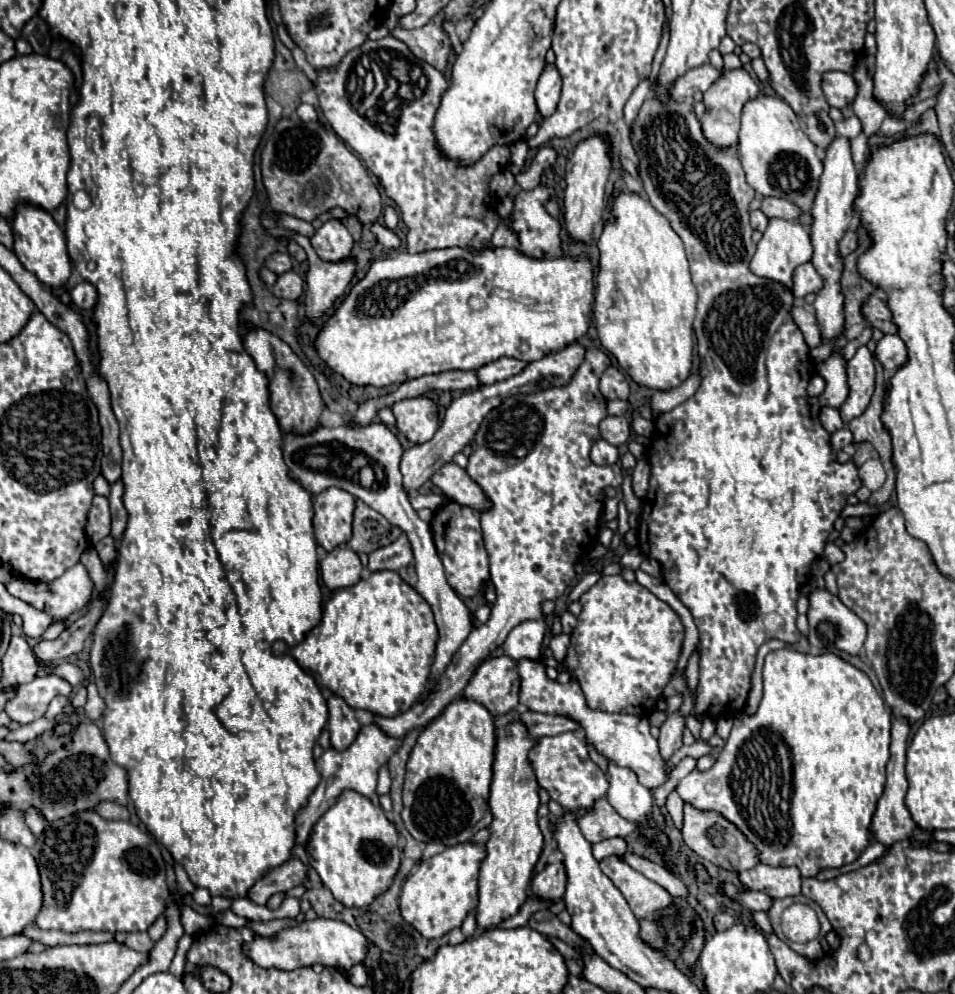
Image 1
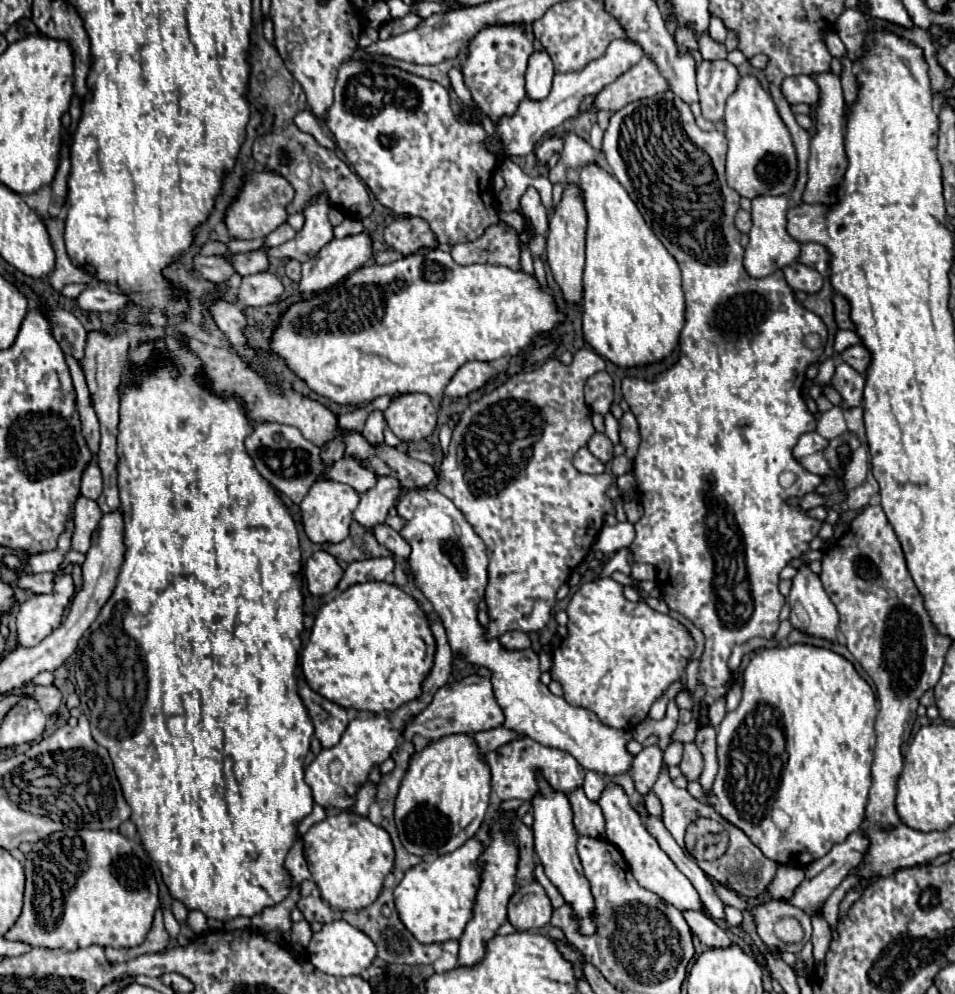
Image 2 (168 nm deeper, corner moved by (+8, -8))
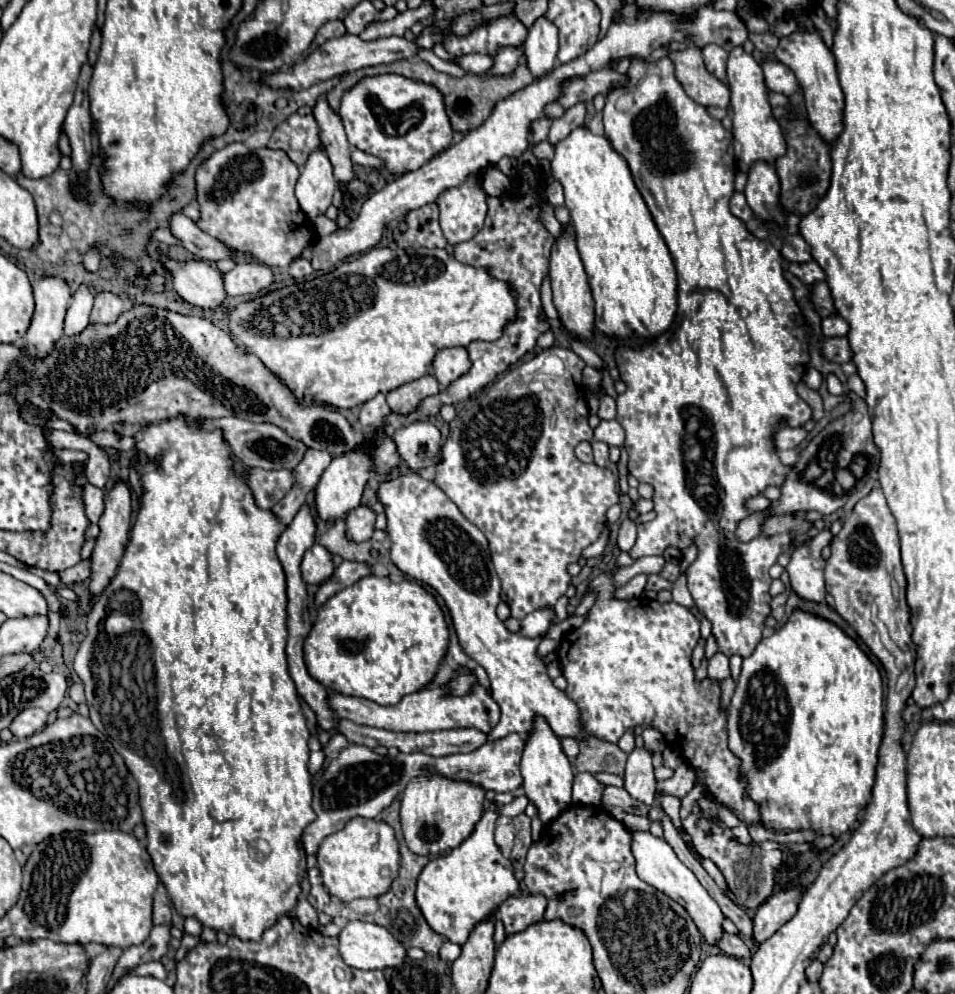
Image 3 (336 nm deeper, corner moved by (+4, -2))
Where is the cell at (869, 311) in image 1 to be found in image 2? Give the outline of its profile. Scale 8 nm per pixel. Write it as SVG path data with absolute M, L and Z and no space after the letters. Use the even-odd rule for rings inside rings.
M836 294L834 296L834 306L836 306L836 322L838 322L838 326L846 328L846 330L854 330L856 324L850 318L850 302L842 294Z

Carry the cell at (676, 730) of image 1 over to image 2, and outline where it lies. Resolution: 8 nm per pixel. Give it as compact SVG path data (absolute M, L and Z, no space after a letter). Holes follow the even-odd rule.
M648 746L640 754L634 756L632 778L634 778L634 786L640 794L646 796L652 790L656 778L660 776L662 760L664 760L664 752L660 750L660 746Z

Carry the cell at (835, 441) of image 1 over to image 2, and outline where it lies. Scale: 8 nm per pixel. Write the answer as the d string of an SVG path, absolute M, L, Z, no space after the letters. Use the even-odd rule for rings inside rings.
M808 432L808 434L802 434L796 448L794 448L794 456L796 458L804 458L808 454L814 454L814 452L822 452L826 450L828 446L828 440L822 438L818 432Z

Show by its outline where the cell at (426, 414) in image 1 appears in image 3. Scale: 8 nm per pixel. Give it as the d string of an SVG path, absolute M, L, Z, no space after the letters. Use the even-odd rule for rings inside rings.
M428 374L428 376L422 376L420 380L414 380L414 382L402 384L400 388L394 388L392 392L386 394L386 400L388 400L390 410L408 414L420 404L422 398L438 394L438 392L440 392L438 380L432 374Z

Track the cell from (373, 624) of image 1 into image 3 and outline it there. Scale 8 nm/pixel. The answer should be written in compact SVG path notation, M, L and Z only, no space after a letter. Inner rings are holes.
M366 576L356 584L334 594L316 616L316 622L304 642L304 660L308 672L324 688L346 696L360 696L378 704L396 704L402 696L426 688L446 656L450 642L448 624L436 598L418 582L404 579L392 582L389 577Z

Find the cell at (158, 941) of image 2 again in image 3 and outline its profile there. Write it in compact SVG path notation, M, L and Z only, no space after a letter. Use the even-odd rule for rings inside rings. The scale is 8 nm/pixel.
M160 884L156 894L154 894L154 924L170 924L172 918L172 908L170 908L170 898Z

